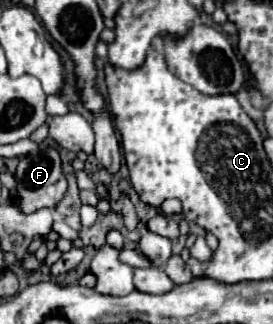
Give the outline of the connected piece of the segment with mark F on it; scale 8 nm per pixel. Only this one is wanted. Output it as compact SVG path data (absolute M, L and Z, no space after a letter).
M44 146L40 152L32 152L20 158L16 168L18 180L18 208L22 212L36 212L40 208L54 208L66 192L66 176L62 172L62 160L54 146Z

